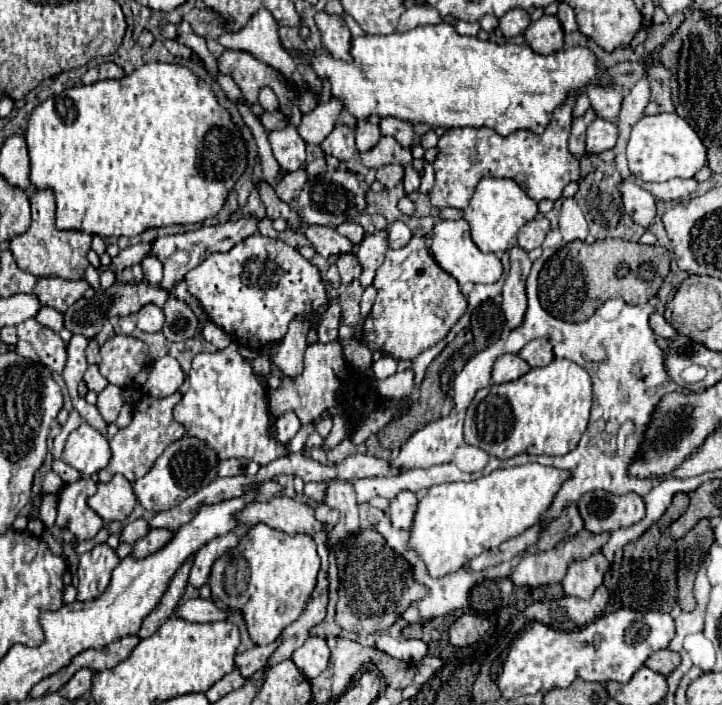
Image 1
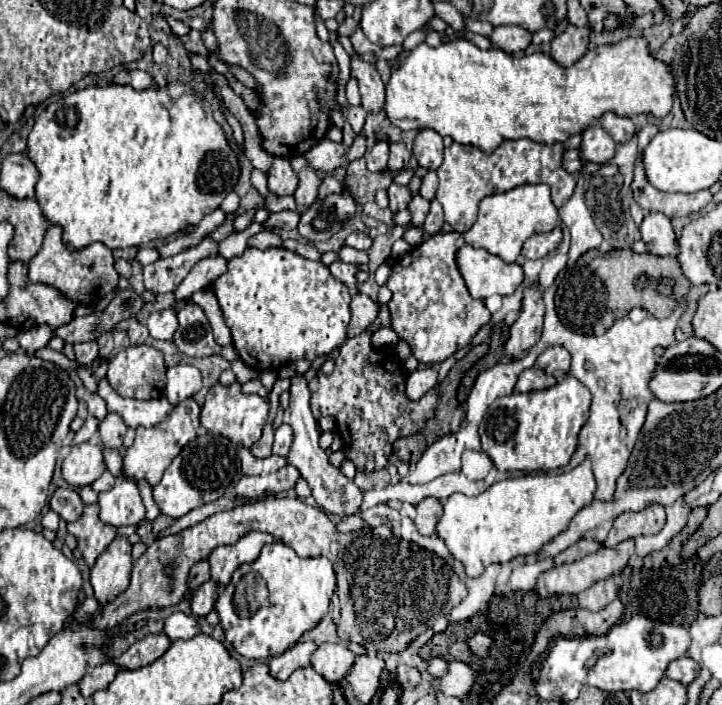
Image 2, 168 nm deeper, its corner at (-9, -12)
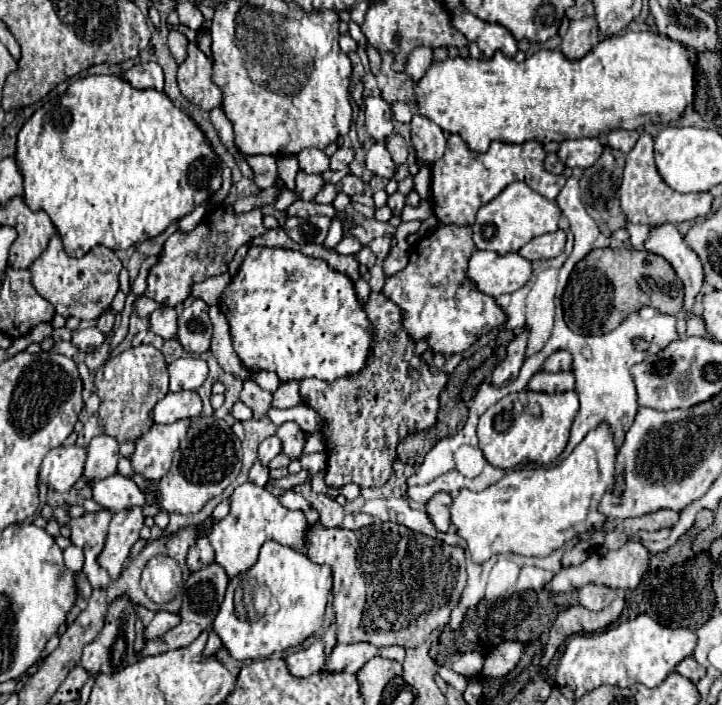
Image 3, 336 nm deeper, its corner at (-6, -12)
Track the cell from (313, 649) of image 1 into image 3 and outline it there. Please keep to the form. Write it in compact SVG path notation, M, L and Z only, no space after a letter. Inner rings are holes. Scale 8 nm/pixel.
M336 644L330 656L326 658L326 672L356 674L370 658L376 656L402 661L405 649L397 645L376 648L372 644Z

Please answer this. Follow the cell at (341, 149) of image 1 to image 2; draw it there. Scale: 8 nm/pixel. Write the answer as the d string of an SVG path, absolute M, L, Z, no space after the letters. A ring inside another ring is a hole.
M323 138L317 142L311 150L305 152L305 160L313 170L323 170L323 172L333 172L339 166L345 166L345 144L331 142L329 138Z

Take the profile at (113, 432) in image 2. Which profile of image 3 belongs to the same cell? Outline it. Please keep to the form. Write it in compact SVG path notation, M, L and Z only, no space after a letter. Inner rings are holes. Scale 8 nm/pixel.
M98 434L88 446L88 458L84 466L86 480L102 480L116 474L118 464L118 442L108 434Z

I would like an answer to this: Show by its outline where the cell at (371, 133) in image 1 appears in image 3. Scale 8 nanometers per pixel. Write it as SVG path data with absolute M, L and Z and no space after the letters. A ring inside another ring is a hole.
M374 142L366 154L366 168L376 174L376 176L384 176L384 178L392 178L396 172L396 164L390 158L390 152L386 150L384 142Z

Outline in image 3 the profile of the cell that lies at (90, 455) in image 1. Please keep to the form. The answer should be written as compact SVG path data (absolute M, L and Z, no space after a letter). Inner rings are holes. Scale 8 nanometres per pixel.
M60 446L50 450L40 466L40 482L56 492L68 492L84 474L86 448L82 446Z

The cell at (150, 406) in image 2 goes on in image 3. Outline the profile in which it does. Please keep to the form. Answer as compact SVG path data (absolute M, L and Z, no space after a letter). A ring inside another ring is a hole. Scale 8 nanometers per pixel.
M168 392L150 412L156 424L174 424L180 418L194 418L202 410L200 396L196 392Z

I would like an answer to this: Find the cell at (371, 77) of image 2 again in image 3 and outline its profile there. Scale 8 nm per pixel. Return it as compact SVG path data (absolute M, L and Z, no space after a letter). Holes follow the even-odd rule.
M372 94L372 96L364 98L364 106L366 106L368 134L374 140L384 142L392 134L392 110L390 110L390 104L382 96Z

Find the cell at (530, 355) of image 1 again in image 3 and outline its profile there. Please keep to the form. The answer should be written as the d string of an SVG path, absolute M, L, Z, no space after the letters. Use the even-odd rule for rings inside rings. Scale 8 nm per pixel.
M568 350L552 352L544 362L544 370L548 370L548 372L570 372L572 370L572 354Z

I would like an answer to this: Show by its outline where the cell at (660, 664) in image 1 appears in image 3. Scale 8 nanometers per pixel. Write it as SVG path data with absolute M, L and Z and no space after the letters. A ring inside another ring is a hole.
M688 656L688 658L684 658L684 660L676 666L676 672L682 674L682 676L686 676L686 678L692 680L692 682L698 682L698 680L706 674L706 668L700 666L692 656Z

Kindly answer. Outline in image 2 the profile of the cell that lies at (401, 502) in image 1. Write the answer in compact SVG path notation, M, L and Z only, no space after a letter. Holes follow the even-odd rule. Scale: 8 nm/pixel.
M429 496L423 502L419 502L417 504L417 518L415 518L415 524L417 524L419 532L425 534L425 536L435 534L435 524L439 522L441 514L443 514L443 506L437 498Z

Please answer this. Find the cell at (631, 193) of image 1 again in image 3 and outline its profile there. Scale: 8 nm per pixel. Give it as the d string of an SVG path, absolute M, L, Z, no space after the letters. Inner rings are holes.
M674 224L652 226L650 236L646 238L644 246L648 252L658 254L664 260L668 260L670 266L674 268L674 272L678 274L678 278L684 282L684 292L686 292L684 312L688 316L692 316L694 298L700 292L702 282L704 282L702 264L700 264L698 256L694 254L694 250L684 244L684 240Z

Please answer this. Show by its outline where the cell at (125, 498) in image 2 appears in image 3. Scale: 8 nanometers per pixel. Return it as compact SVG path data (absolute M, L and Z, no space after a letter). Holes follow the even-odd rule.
M114 474L114 476L108 476L100 482L96 482L92 486L92 498L96 504L110 510L112 514L116 514L120 510L132 510L134 506L140 506L146 516L154 516L160 510L160 508L148 506L146 498L138 490L138 486L122 474Z

